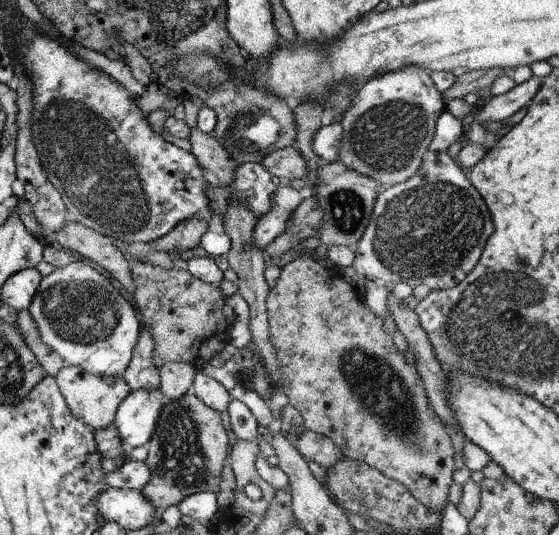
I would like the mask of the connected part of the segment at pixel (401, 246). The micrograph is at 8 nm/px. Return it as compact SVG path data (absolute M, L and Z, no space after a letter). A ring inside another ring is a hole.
M444 109L436 119L433 137L415 173L404 182L393 183L379 191L367 227L352 247L354 260L351 266L357 273L386 288L407 283L411 288L422 284L431 290L442 291L456 286L474 268L494 225L484 199L461 168L447 156L447 147L454 141L463 140L466 129L466 121Z

